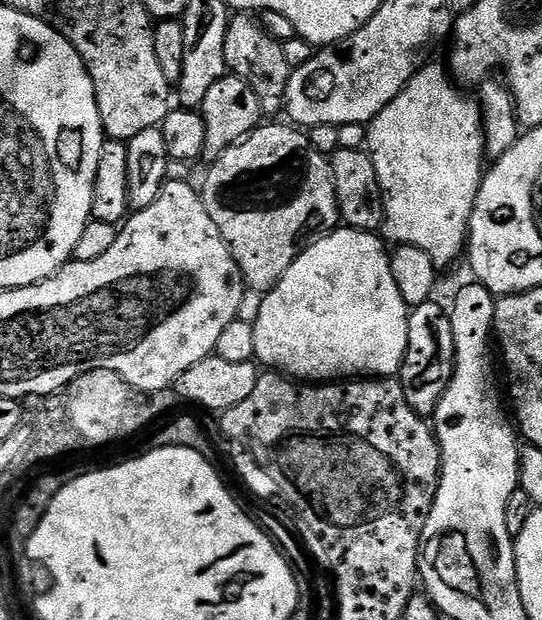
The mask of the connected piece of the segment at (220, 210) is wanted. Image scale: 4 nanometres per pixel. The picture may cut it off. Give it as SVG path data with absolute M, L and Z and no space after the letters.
M260 124L210 162L211 170L201 184L205 211L209 211L209 219L217 223L217 231L221 231L221 239L225 239L248 290L272 289L299 256L299 241L329 233L341 221L330 160L312 147L306 132L287 125Z

